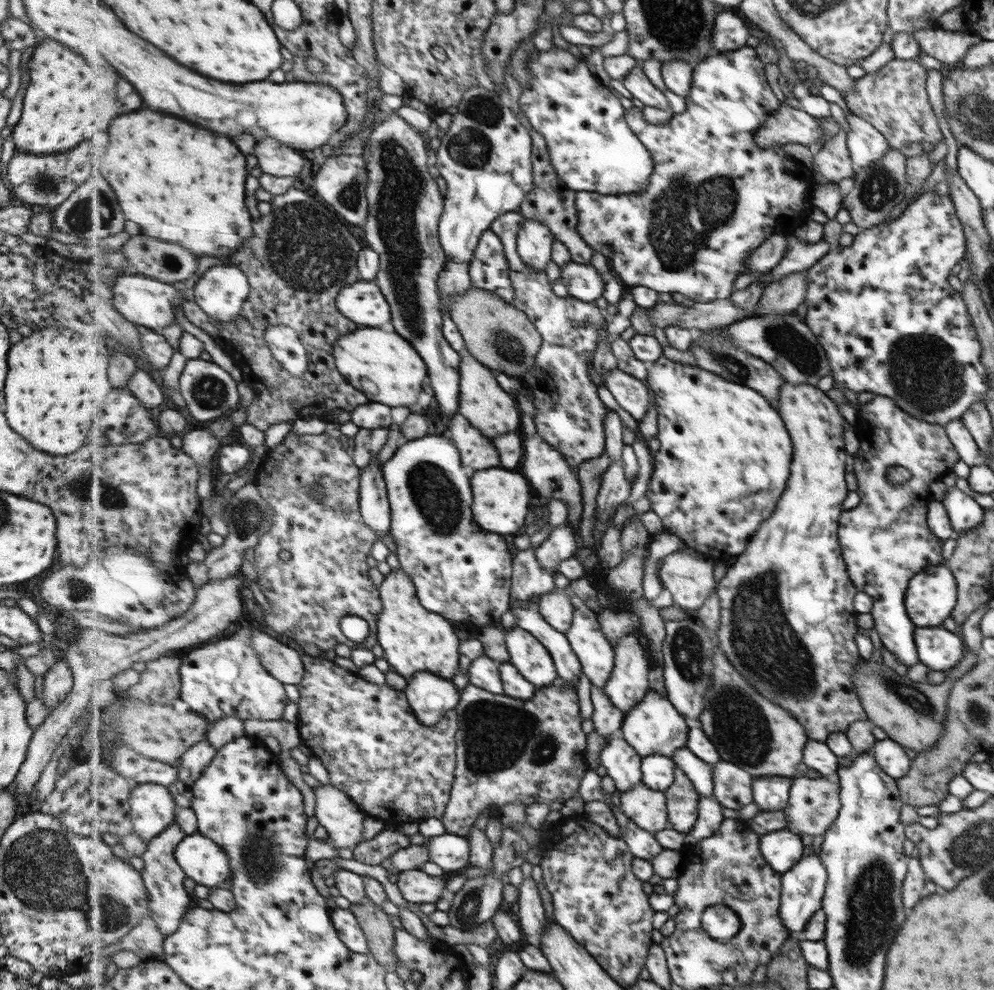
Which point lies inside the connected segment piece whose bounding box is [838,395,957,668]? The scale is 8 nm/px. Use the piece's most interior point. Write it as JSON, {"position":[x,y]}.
{"position":[885,540]}

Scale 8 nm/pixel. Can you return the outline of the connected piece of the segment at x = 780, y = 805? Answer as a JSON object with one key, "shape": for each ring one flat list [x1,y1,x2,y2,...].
{"shape":[[762,776,753,784,754,803,761,811,781,811,788,804,792,778]]}

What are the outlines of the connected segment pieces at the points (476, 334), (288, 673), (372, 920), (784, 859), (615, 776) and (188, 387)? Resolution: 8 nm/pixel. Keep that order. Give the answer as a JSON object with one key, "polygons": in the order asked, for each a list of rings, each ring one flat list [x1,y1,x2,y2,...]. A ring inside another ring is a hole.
{"polygons":[[[472,287,467,292,453,295,452,299,451,317,464,336,467,349,471,354,495,372,503,372,518,380,530,378,529,372,536,365,538,352,542,347,542,334,528,315,522,309,516,308,514,304,506,302,498,294,482,288]],[[252,632,253,648,259,654,267,672,287,685,298,686,304,678,304,663,301,654,265,632]],[[367,898,349,907,358,917,359,924,370,944,370,953,387,969,392,969,397,960,394,953,396,928,382,906]],[[785,829,768,832,760,836,759,848,763,858,775,872,789,870,801,859,801,840,797,833]],[[621,735,615,736,607,742,606,746,600,751,599,762,606,768,607,776,613,780,616,790,619,790,621,794,631,791,634,787,643,783,642,756]],[[189,359,179,377,181,395,187,404,187,412,195,420,208,425,209,421,228,414,235,414,239,407,239,392,235,378,219,364,202,359]]]}

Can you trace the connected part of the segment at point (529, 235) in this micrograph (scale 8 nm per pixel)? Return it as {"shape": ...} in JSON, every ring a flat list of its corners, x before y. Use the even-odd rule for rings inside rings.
{"shape":[[525,219,518,236,518,253,527,265,544,271,553,261,555,242,553,232,543,221]]}

